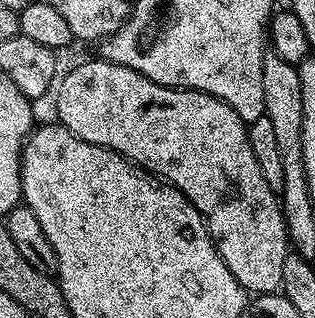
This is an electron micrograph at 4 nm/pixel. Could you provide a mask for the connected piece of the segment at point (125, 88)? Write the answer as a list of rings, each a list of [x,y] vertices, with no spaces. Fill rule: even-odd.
[[[95,60],[76,65],[65,77],[63,74],[59,78],[54,89],[55,120],[78,135],[78,139],[121,153],[127,161],[181,189],[204,218],[216,250],[240,286],[252,295],[277,292],[282,283],[282,263],[286,263],[290,252],[288,228],[280,198],[270,183],[262,179],[258,159],[254,159],[254,151],[250,151],[246,122],[227,103],[208,93],[171,89],[146,79],[130,67]]]

